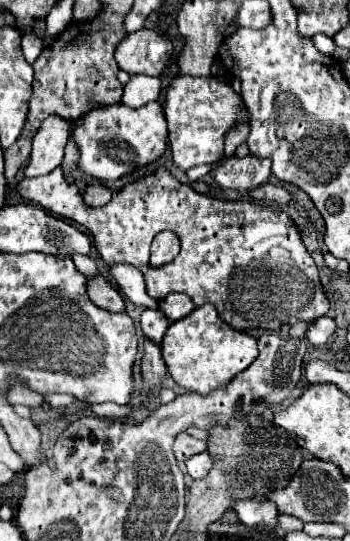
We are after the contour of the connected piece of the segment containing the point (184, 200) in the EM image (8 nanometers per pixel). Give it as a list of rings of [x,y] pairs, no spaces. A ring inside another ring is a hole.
[[[61,167],[53,169],[43,177],[23,179],[19,183],[19,195],[55,215],[73,219],[87,227],[93,233],[97,255],[105,263],[131,263],[133,267],[137,267],[145,277],[147,295],[157,301],[165,299],[169,293],[185,293],[195,301],[197,307],[201,307],[203,303],[215,305],[219,317],[239,331],[249,331],[257,327],[277,331],[279,327],[293,325],[301,319],[315,321],[329,311],[329,299],[323,293],[317,265],[313,257],[309,257],[309,251],[301,241],[297,225],[285,211],[261,207],[251,201],[225,201],[201,195],[193,191],[193,187],[179,183],[165,167],[157,167],[153,173],[147,173],[145,177],[125,185],[103,207],[87,205],[77,185],[69,183],[63,177]],[[165,229],[173,231],[181,239],[181,251],[171,263],[153,267],[149,263],[149,247],[153,237]]]

